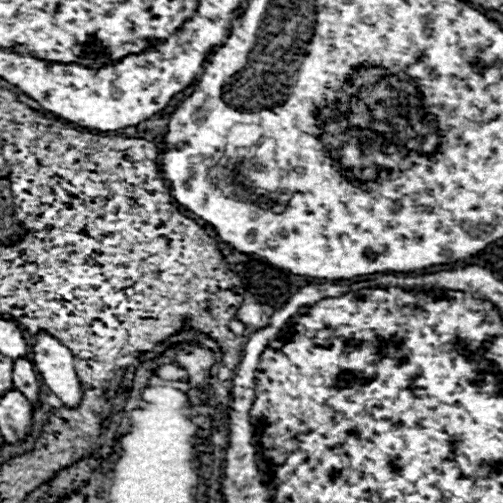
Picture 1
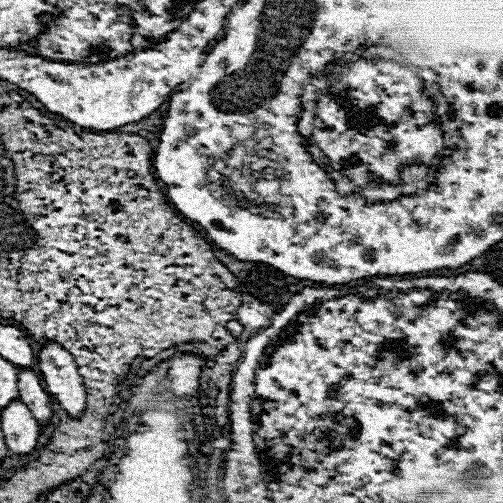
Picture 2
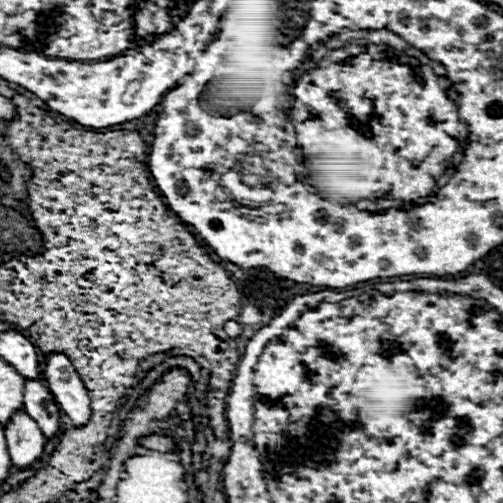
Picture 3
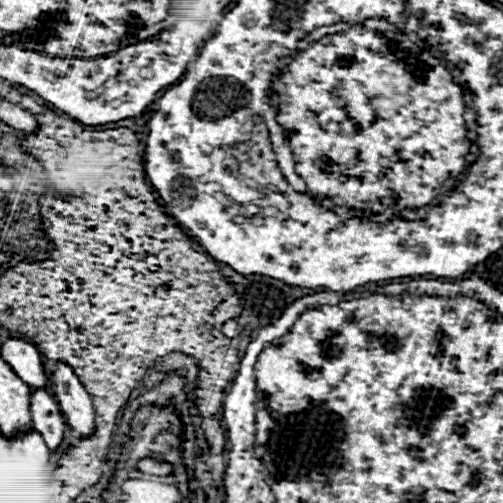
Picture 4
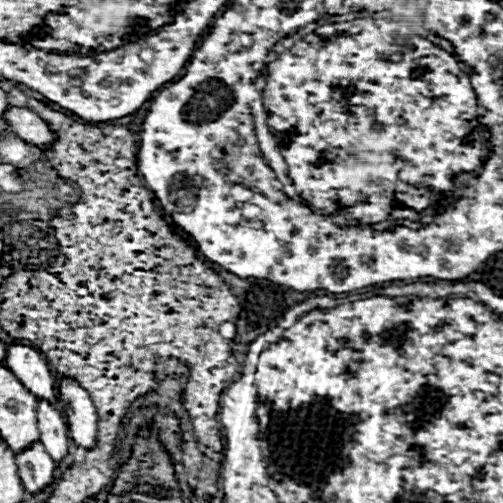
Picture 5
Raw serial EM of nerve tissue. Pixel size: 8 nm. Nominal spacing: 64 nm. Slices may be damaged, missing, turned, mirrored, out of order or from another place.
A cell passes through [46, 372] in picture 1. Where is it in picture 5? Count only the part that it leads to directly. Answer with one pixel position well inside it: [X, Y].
[82, 417]

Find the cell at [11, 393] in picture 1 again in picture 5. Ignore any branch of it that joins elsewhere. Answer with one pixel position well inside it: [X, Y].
[37, 469]

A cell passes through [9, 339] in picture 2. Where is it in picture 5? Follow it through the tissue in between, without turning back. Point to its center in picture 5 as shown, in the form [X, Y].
[32, 371]

